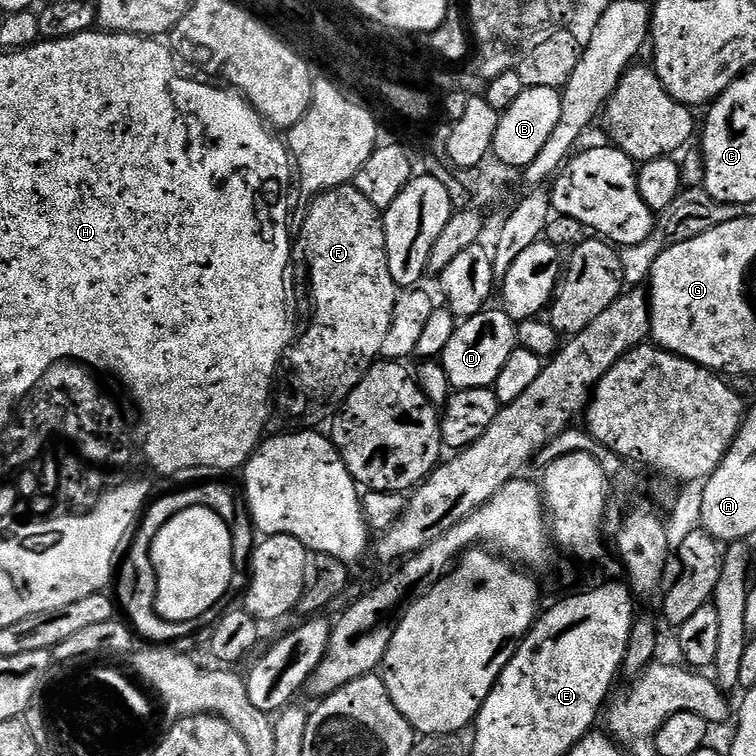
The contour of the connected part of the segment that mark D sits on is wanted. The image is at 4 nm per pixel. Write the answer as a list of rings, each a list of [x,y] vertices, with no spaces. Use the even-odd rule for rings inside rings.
[[[488,306],[473,316],[461,319],[450,342],[446,342],[442,363],[453,389],[492,388],[498,374],[502,374],[502,366],[506,366],[506,358],[510,358],[510,354],[518,347],[516,324],[507,312],[496,308]]]

